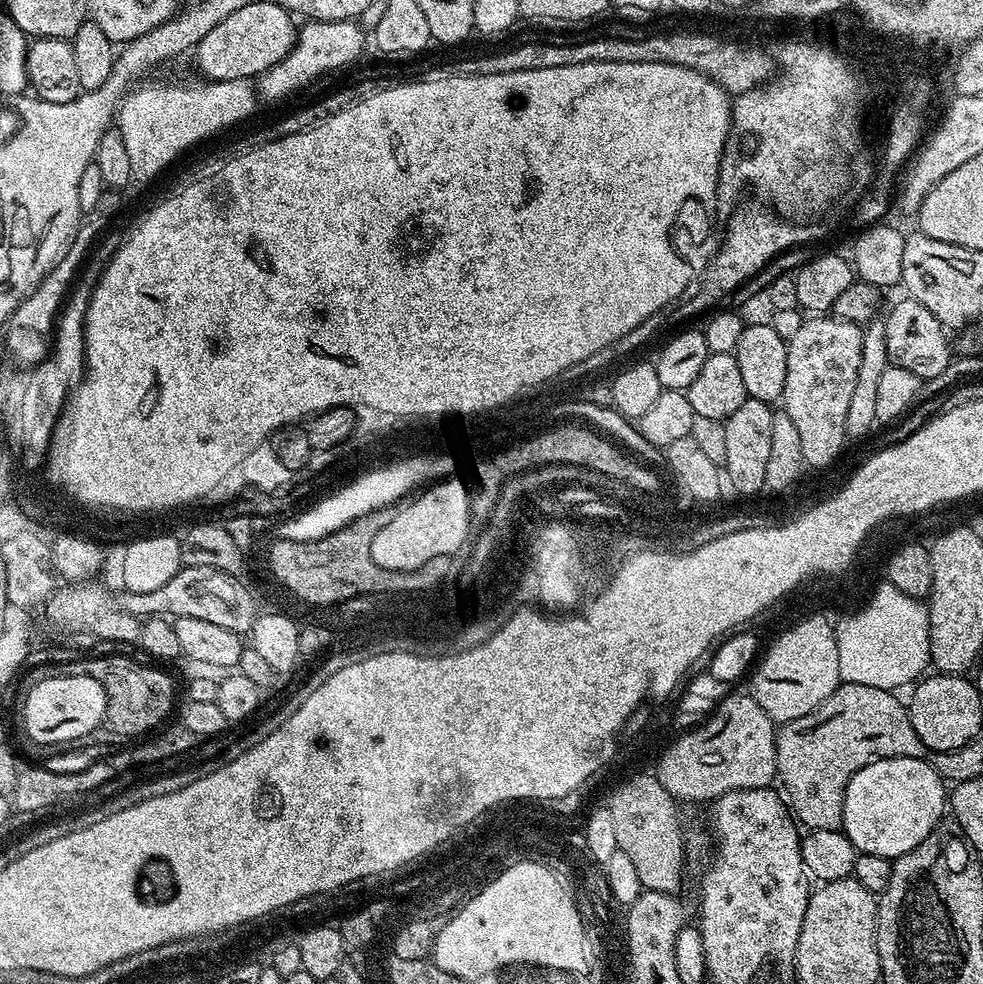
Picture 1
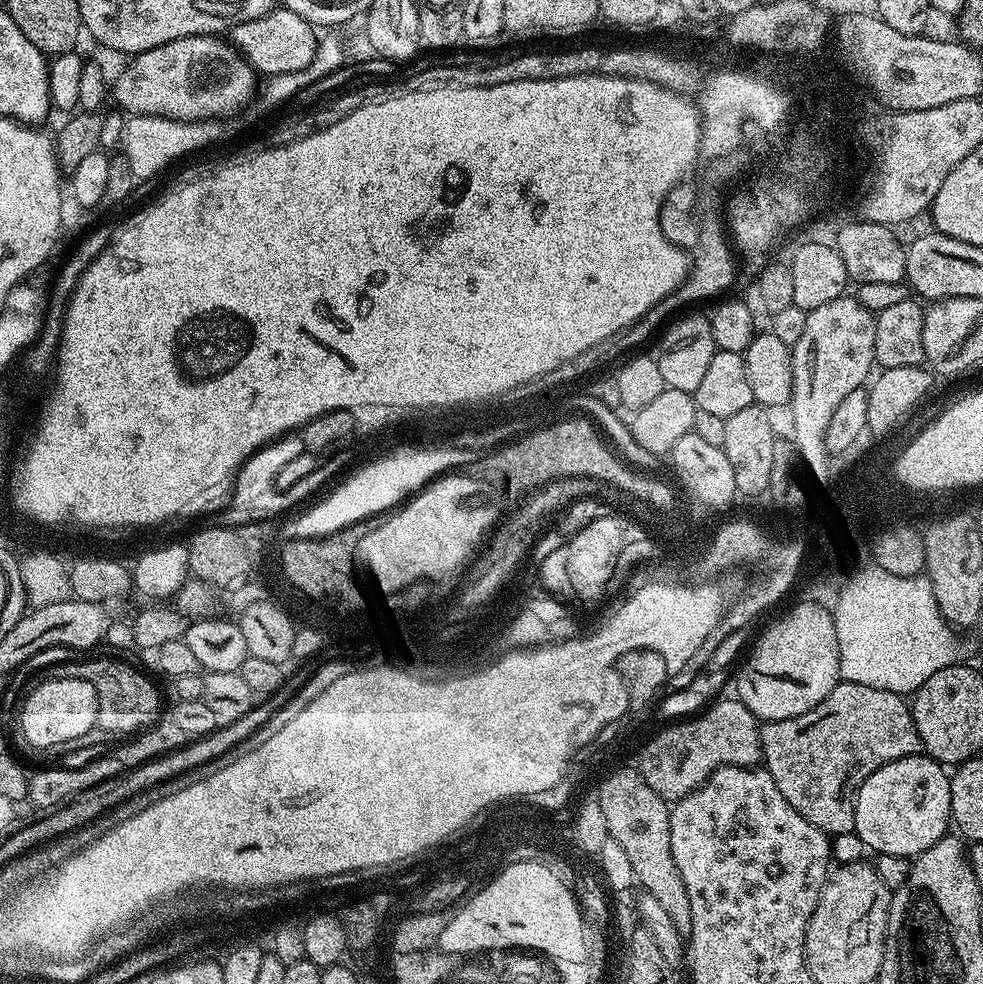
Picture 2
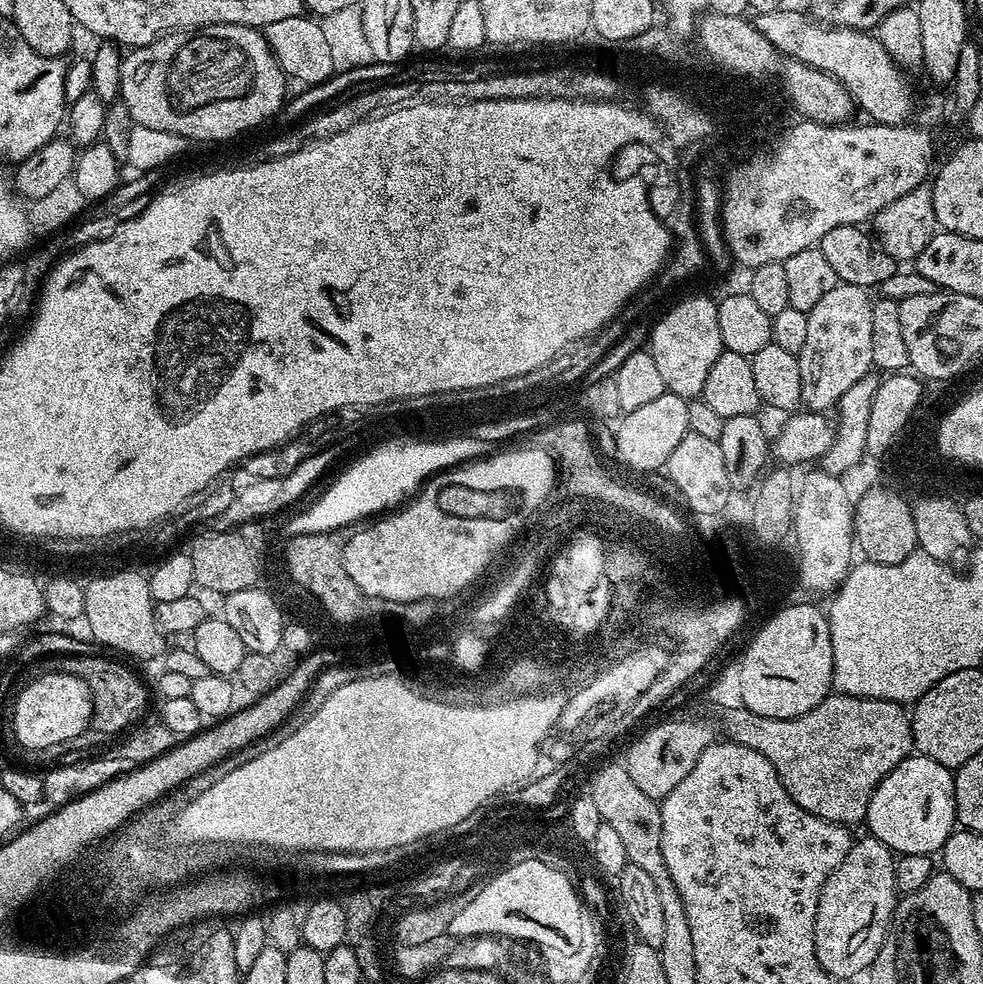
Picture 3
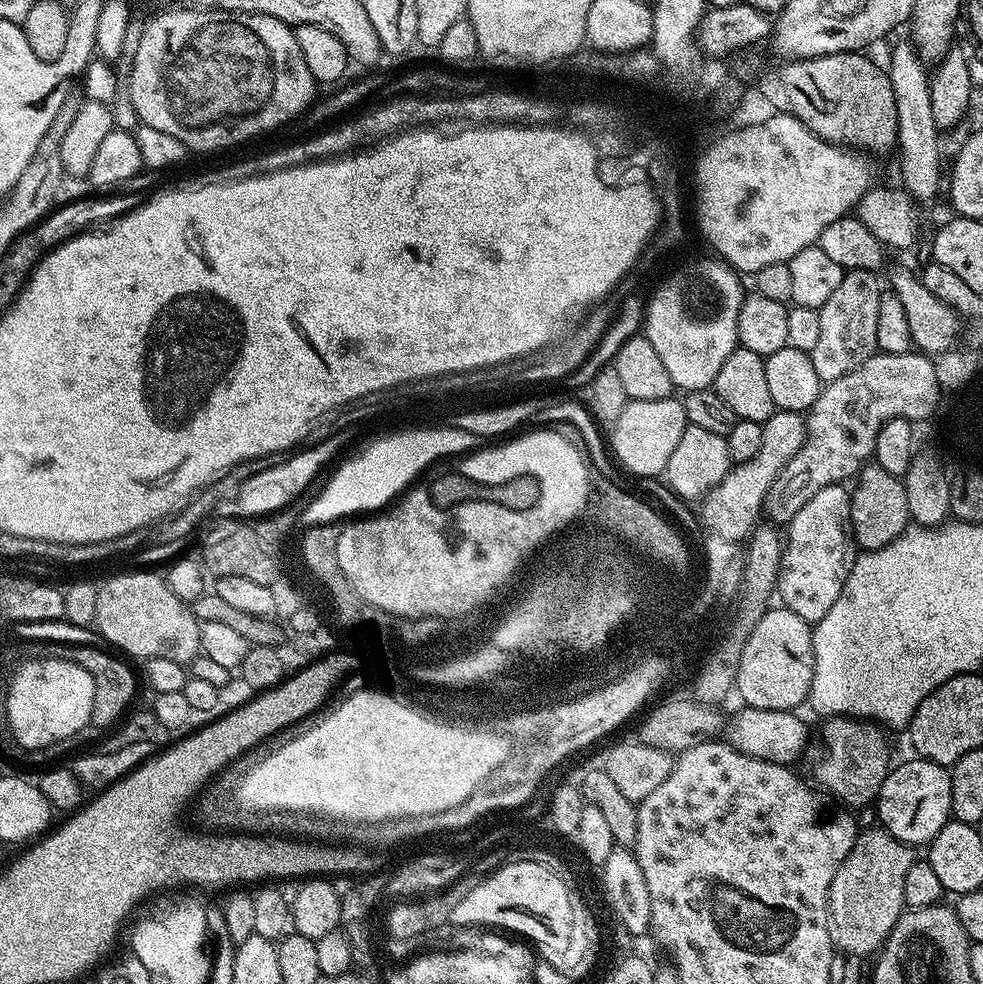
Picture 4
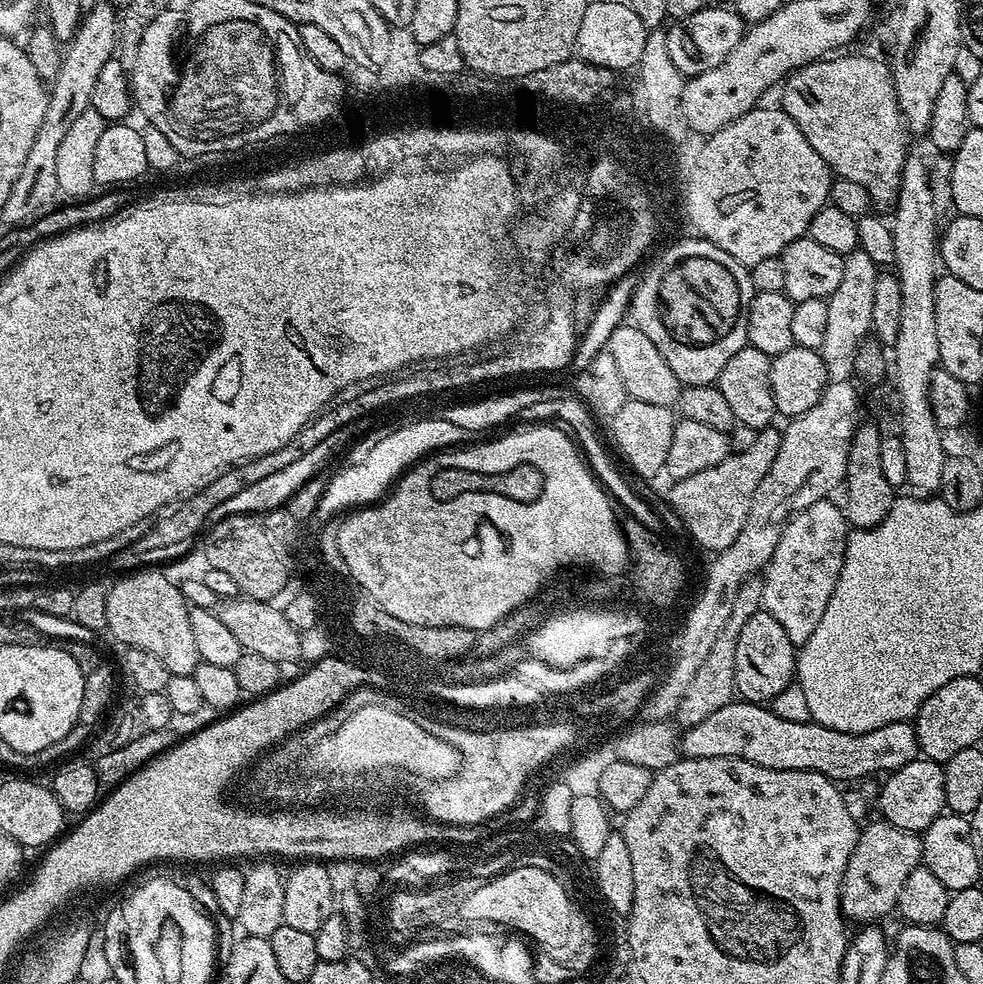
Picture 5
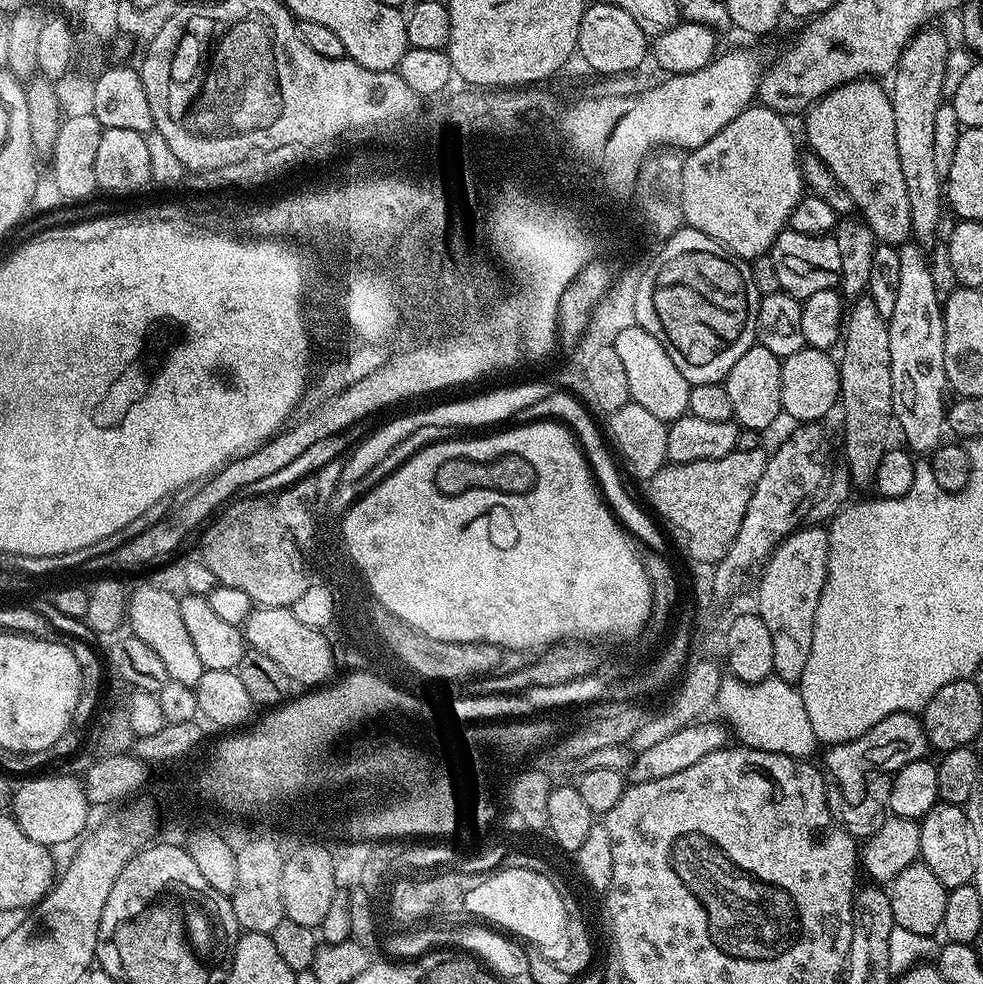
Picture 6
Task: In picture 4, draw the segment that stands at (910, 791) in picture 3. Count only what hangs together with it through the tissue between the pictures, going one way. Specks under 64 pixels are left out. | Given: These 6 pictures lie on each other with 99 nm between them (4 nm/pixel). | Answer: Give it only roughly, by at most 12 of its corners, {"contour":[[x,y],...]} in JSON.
{"contour":[[911,758],[874,808],[894,838],[927,845],[952,816],[952,773]]}

